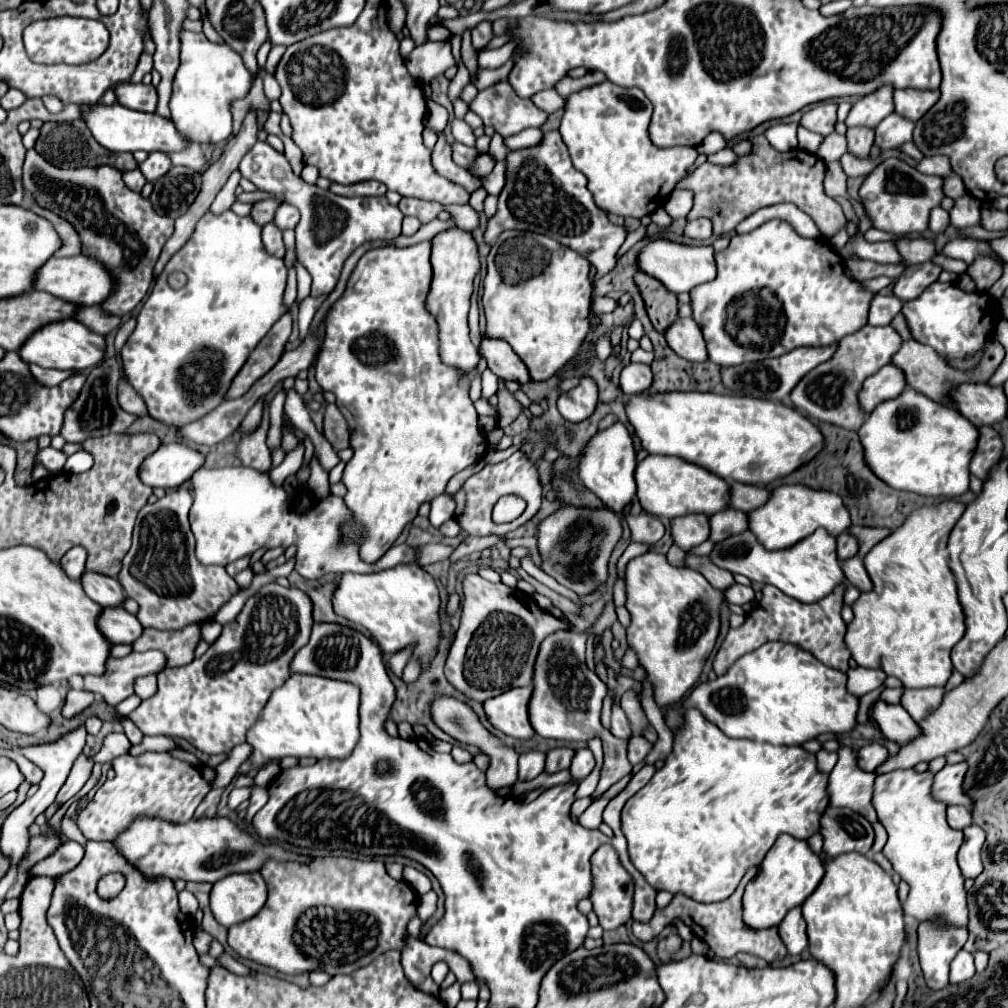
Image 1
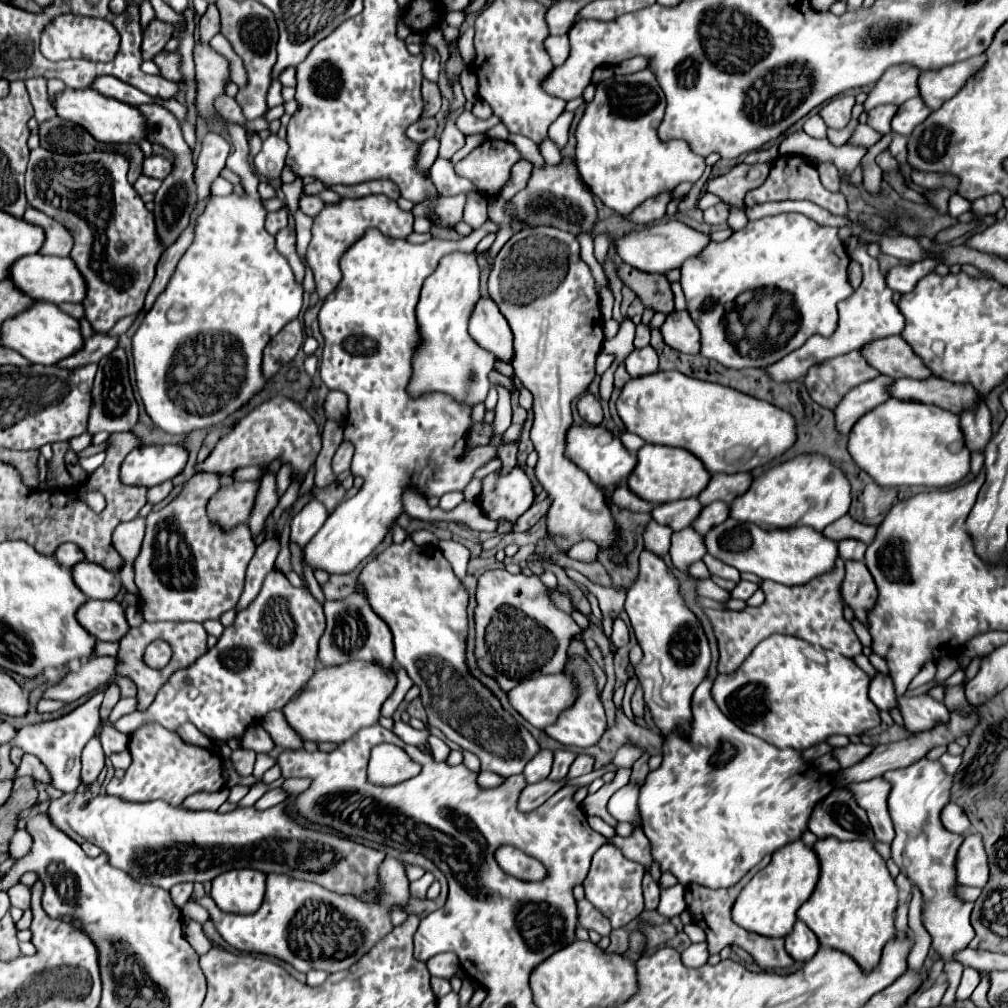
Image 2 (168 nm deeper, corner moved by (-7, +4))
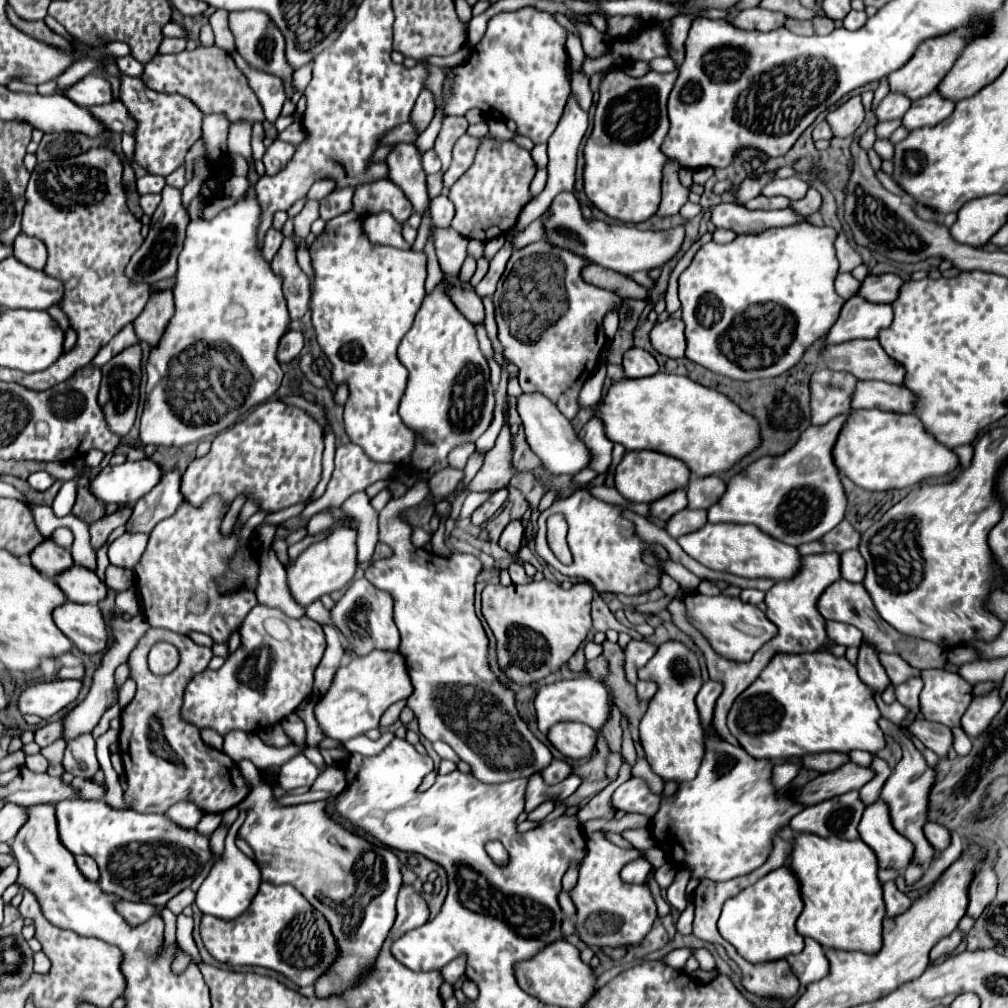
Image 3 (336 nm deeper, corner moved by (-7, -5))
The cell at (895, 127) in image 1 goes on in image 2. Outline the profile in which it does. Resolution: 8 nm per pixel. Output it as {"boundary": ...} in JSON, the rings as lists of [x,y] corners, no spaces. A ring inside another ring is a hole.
{"boundary":[[[919,97],[909,99],[909,101],[903,103],[903,105],[899,107],[899,111],[895,113],[895,117],[893,117],[893,121],[891,121],[891,129],[893,129],[895,133],[899,133],[899,135],[909,137],[911,131],[929,117],[929,113],[931,113],[931,109],[929,109],[929,107],[923,107],[923,101],[921,101]]]}

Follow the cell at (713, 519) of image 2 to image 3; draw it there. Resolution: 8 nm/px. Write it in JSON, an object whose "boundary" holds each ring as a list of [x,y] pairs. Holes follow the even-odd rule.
{"boundary":[[[683,508],[683,512],[677,512],[677,516],[671,516],[671,520],[667,520],[665,530],[669,532],[669,536],[679,538],[679,536],[683,536],[687,532],[695,532],[705,522],[707,522],[707,512],[705,510]]]}

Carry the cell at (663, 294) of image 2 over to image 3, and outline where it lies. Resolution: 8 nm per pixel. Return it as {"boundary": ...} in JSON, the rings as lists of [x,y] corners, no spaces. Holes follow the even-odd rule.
{"boundary":[[[587,264],[581,272],[583,280],[587,284],[595,284],[599,288],[617,292],[623,298],[645,298],[647,290],[643,286],[639,286],[635,280],[631,280],[629,276],[623,276],[619,272],[611,272],[607,268],[601,268],[597,264]]]}

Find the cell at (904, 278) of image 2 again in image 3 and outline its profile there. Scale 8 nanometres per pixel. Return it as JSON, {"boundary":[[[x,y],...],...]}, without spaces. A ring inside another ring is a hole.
{"boundary":[[[869,274],[861,282],[857,296],[865,298],[869,302],[893,302],[897,298],[901,284],[903,284],[903,280],[897,274],[879,274],[879,276]]]}

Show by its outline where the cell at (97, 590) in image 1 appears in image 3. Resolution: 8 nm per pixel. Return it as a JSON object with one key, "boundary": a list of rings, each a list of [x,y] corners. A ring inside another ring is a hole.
{"boundary":[[[71,566],[63,570],[55,580],[67,600],[77,604],[97,604],[107,594],[107,588],[99,576],[83,566]]]}

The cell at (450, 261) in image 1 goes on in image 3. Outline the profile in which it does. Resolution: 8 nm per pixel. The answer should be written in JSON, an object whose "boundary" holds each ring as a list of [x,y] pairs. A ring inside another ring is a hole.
{"boundary":[[[443,282],[433,290],[433,294],[425,296],[415,316],[413,328],[405,334],[405,338],[399,344],[399,360],[409,370],[409,380],[401,398],[399,416],[403,424],[417,434],[417,446],[411,454],[411,464],[423,478],[431,478],[437,470],[449,466],[447,456],[453,448],[467,442],[475,442],[489,428],[495,408],[493,386],[489,382],[489,366],[483,352],[479,350],[475,326],[451,304],[451,300],[445,294]]]}

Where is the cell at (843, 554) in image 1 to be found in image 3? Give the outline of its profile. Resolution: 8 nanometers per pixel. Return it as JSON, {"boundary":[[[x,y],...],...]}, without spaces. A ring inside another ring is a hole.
{"boundary":[[[847,550],[841,554],[841,576],[849,582],[861,582],[865,578],[865,560],[859,550]]]}

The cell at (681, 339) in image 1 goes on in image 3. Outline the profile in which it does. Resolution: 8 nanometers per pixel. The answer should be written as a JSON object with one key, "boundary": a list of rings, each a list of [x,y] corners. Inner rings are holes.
{"boundary":[[[669,318],[665,322],[657,322],[649,332],[649,340],[659,354],[669,358],[683,358],[685,356],[683,320]]]}

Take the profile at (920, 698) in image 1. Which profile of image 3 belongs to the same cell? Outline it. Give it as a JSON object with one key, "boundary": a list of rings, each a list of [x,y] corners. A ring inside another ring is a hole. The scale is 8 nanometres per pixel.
{"boundary":[[[915,720],[909,726],[909,730],[925,744],[925,748],[933,750],[939,758],[945,758],[953,744],[953,732],[941,724],[933,724],[927,720]]]}

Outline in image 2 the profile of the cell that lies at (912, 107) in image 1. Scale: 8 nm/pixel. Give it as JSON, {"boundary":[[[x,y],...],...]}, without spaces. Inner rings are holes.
{"boundary":[[[971,57],[963,63],[943,67],[939,71],[927,71],[919,75],[919,95],[929,109],[939,109],[947,99],[951,99],[965,81],[983,65],[985,57]]]}

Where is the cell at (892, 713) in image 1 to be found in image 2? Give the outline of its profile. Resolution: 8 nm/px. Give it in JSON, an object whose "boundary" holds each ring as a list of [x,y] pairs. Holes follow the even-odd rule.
{"boundary":[[[877,675],[869,685],[869,697],[879,707],[879,711],[893,711],[899,709],[897,695],[893,687],[893,679],[889,675]]]}

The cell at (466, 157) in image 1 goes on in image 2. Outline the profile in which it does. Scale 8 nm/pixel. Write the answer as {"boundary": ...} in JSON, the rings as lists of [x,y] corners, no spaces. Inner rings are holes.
{"boundary":[[[451,115],[451,119],[447,121],[447,125],[439,137],[439,143],[441,143],[439,155],[445,159],[451,159],[465,145],[465,135],[457,129],[455,119],[457,119],[457,115]]]}

